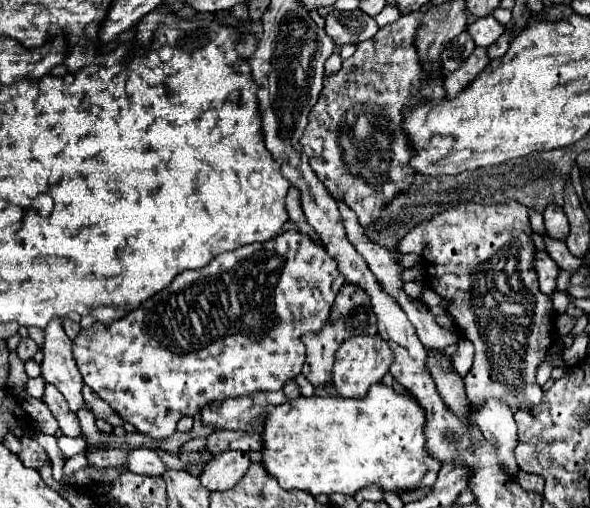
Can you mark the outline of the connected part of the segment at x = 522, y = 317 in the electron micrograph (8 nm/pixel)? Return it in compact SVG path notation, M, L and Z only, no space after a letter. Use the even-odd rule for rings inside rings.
M518 202L496 206L460 204L412 228L398 244L400 252L422 256L428 286L450 300L448 312L456 318L460 334L474 344L476 358L472 370L464 378L464 386L468 400L476 406L488 398L498 398L508 402L512 410L526 410L542 400L542 388L536 384L536 368L554 342L554 310L552 300L538 288L536 270L528 256L532 246L528 236L532 236L528 210Z

